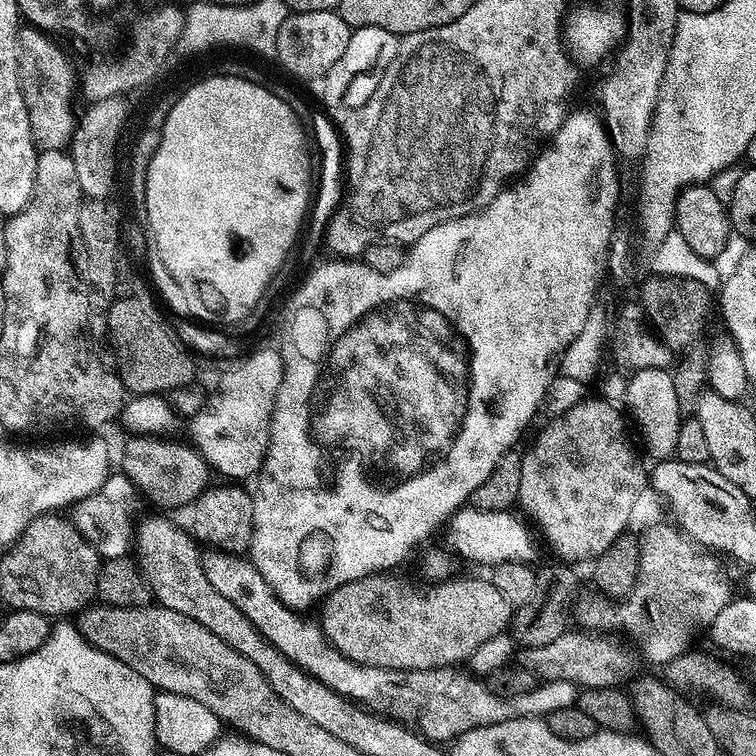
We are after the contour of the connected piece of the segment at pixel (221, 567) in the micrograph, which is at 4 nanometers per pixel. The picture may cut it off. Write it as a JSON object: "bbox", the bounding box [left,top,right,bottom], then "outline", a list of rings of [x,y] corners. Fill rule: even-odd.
{"bbox":[200,548,577,742],"outline":[[[212,548],[201,555],[200,561],[206,574],[206,582],[210,582],[210,586],[214,586],[218,594],[222,594],[222,598],[234,602],[234,606],[238,606],[238,610],[246,614],[246,618],[264,639],[270,641],[291,664],[301,668],[339,696],[345,696],[346,699],[380,714],[396,714],[392,712],[424,704],[418,732],[426,740],[452,742],[462,733],[475,728],[485,728],[523,716],[547,718],[554,710],[571,708],[577,703],[576,685],[565,680],[540,682],[534,690],[530,690],[530,694],[502,697],[491,692],[483,679],[464,670],[459,672],[461,669],[456,666],[431,668],[421,672],[397,672],[395,668],[372,668],[368,664],[355,664],[328,642],[324,629],[315,619],[303,620],[299,611],[286,607],[276,597],[266,578],[262,578],[262,574],[258,574],[258,570],[252,565],[251,559]]]}

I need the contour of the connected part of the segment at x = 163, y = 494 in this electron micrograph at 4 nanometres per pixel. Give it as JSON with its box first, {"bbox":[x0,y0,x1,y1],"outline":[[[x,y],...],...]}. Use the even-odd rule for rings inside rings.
{"bbox":[120,434,210,509],"outline":[[[132,434],[124,444],[124,457],[120,464],[123,475],[132,482],[132,487],[144,492],[156,504],[164,508],[187,509],[196,503],[205,489],[209,487],[210,465],[195,447],[187,448],[172,438],[157,438]],[[144,491],[144,492],[143,492]]]}

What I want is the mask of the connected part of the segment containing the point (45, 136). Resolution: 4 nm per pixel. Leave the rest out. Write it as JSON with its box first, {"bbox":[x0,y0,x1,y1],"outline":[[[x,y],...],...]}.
{"bbox":[19,24,78,151],"outline":[[[29,24],[21,27],[19,34],[19,82],[31,122],[32,136],[36,140],[37,147],[42,150],[58,149],[63,151],[73,143],[78,125],[78,116],[74,114],[77,88],[76,76],[72,72],[70,60],[57,44],[59,43],[51,35],[43,32],[43,30],[39,30]]]}

